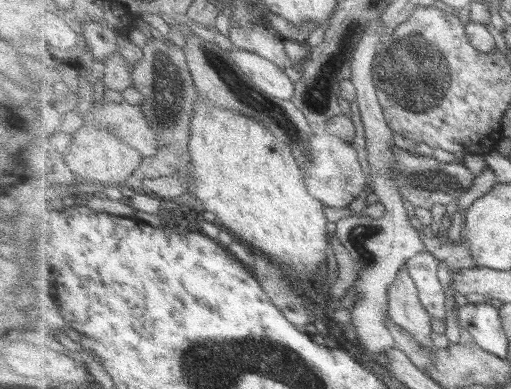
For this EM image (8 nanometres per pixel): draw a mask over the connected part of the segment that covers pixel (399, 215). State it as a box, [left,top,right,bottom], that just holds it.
[334,16,428,357]

